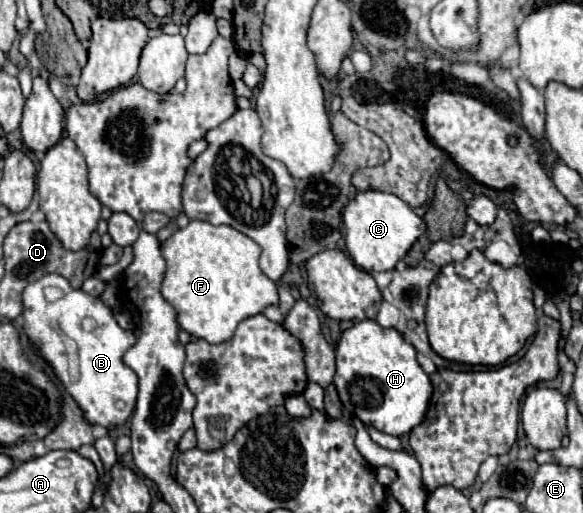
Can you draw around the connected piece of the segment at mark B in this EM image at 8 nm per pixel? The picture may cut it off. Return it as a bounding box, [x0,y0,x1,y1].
[23,274,139,428]

